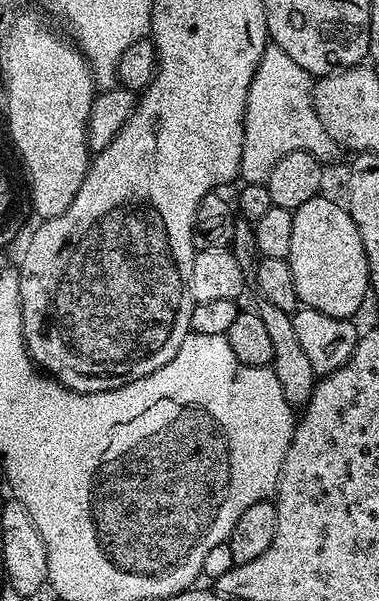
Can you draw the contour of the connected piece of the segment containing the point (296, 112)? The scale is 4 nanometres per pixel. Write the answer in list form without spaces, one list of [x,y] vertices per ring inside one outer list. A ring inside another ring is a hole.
[[[272,44],[266,46],[255,76],[251,76],[251,86],[247,92],[245,109],[245,131],[243,132],[243,156],[241,157],[242,183],[268,183],[271,168],[291,152],[313,154],[322,164],[329,164],[343,154],[341,147],[323,132],[319,116],[313,107],[314,79],[283,48]]]

